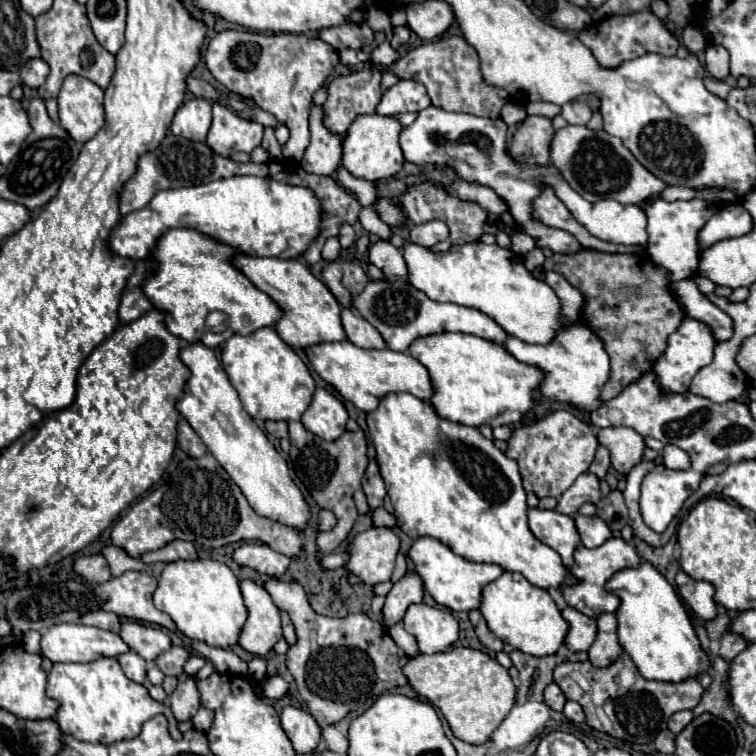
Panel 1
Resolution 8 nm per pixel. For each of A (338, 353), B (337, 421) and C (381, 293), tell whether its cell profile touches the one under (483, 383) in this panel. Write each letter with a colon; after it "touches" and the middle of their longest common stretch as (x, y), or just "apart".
A: touches (428, 373)
B: apart
C: touches (457, 331)

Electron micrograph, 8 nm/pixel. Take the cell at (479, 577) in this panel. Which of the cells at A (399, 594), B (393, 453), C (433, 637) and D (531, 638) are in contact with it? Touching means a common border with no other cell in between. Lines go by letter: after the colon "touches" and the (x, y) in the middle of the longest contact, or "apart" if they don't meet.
A: touches (421, 579)
B: touches (460, 554)
C: touches (446, 609)
D: touches (484, 588)

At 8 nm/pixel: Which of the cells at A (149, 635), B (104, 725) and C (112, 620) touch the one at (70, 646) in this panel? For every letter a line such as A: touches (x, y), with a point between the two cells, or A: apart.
A: touches (124, 640)
B: touches (85, 662)
C: touches (97, 627)

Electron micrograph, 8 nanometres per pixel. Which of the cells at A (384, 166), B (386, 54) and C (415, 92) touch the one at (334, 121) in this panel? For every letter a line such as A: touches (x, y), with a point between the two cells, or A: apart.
A: touches (359, 116)
B: touches (375, 65)
C: touches (380, 101)

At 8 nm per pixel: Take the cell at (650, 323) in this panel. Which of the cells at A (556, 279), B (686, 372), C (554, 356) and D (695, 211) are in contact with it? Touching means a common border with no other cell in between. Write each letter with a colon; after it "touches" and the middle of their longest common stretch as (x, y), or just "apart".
A: touches (573, 285)
B: touches (667, 340)
C: touches (606, 352)
D: touches (658, 265)

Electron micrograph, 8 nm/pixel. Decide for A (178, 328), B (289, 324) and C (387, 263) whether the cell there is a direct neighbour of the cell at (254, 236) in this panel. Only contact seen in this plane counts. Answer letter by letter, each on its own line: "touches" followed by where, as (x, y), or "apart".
A: touches (197, 231)
B: touches (270, 256)
C: apart

